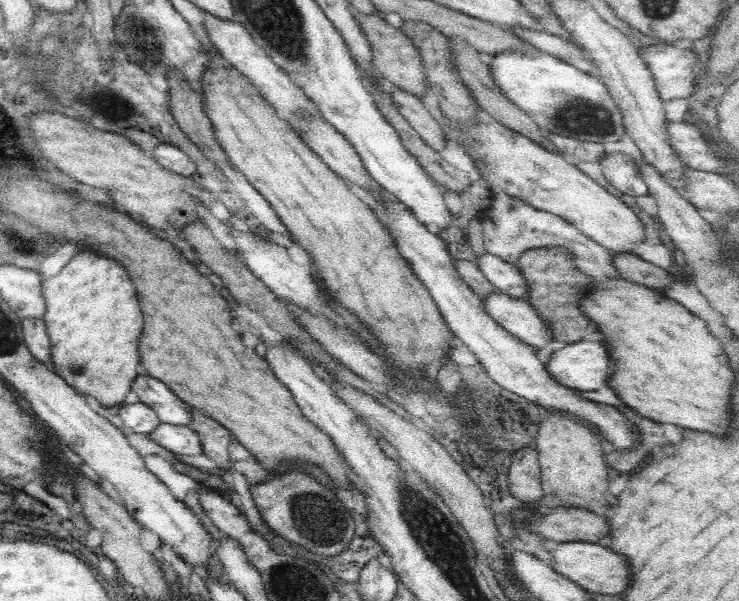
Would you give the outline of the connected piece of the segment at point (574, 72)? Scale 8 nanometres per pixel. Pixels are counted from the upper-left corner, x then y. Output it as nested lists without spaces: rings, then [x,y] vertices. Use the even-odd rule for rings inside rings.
[[[523,27],[511,29],[516,37],[525,43],[521,43],[515,50],[504,50],[492,56],[488,69],[500,93],[526,114],[543,133],[552,132],[565,138],[579,139],[579,142],[617,143],[624,134],[622,118],[612,98],[607,94],[606,86],[598,80],[588,54],[571,40],[566,41],[535,29]]]

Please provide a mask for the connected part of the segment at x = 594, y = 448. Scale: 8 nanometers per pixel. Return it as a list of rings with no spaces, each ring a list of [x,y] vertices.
[[[551,413],[547,418],[539,421],[539,428],[535,438],[535,450],[537,451],[538,465],[540,468],[540,484],[544,494],[552,494],[560,501],[565,501],[567,506],[571,505],[580,509],[594,508],[595,505],[607,507],[605,502],[607,492],[607,465],[603,458],[601,438],[595,434],[585,423],[566,415]]]

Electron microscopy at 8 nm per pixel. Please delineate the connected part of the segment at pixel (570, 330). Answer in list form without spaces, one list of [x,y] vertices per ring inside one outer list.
[[[553,246],[526,250],[514,266],[525,280],[525,299],[549,329],[551,341],[565,346],[581,340],[588,333],[597,332],[597,327],[578,307],[578,300],[583,298],[583,294],[587,294],[587,288],[591,286],[592,280],[575,269],[573,258],[564,248]]]

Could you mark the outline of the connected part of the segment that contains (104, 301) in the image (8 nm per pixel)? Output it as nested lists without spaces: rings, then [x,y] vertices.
[[[77,252],[61,270],[59,274],[55,274],[53,278],[42,280],[41,282],[41,295],[43,295],[44,311],[41,321],[44,323],[46,333],[48,336],[50,346],[50,362],[53,366],[54,373],[59,375],[67,384],[69,384],[75,391],[83,393],[85,396],[91,396],[101,406],[106,409],[111,409],[113,406],[119,406],[125,399],[125,394],[130,391],[131,382],[137,376],[135,372],[135,366],[139,364],[137,338],[139,338],[139,332],[141,332],[141,312],[139,312],[139,306],[137,306],[137,298],[135,298],[135,290],[127,278],[127,274],[123,272],[123,268],[113,262],[113,260],[107,260],[107,258],[99,258],[99,256],[93,256],[89,252]]]

